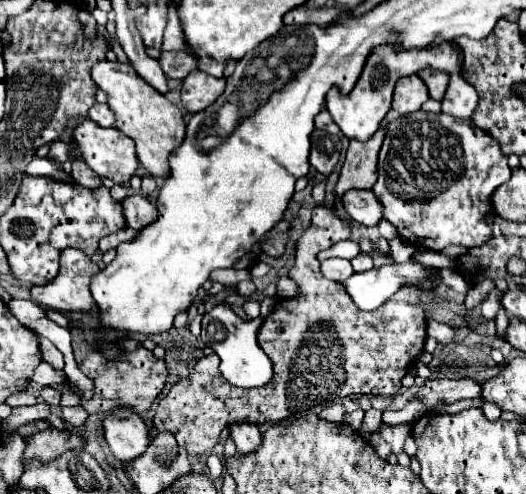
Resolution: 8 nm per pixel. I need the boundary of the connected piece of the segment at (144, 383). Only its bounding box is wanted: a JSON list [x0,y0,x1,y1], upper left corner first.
[72,340,168,414]

